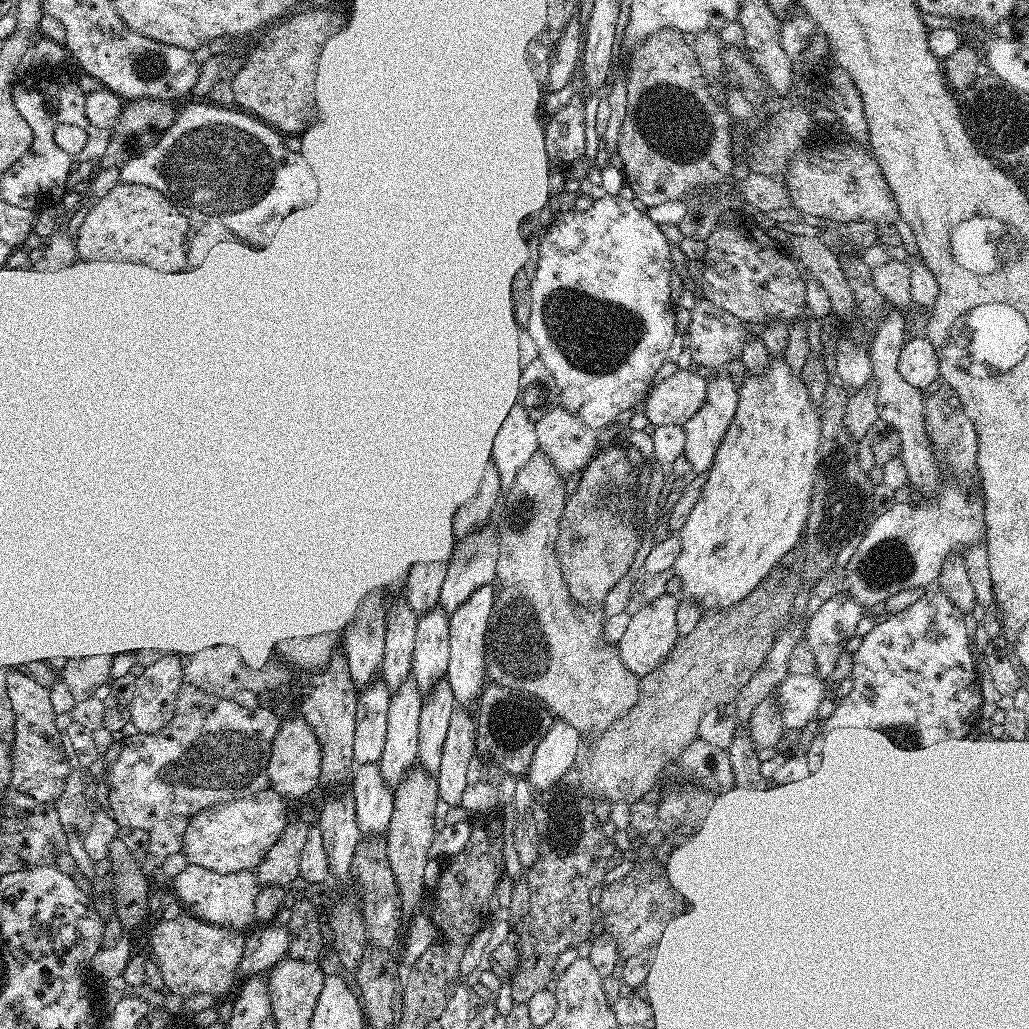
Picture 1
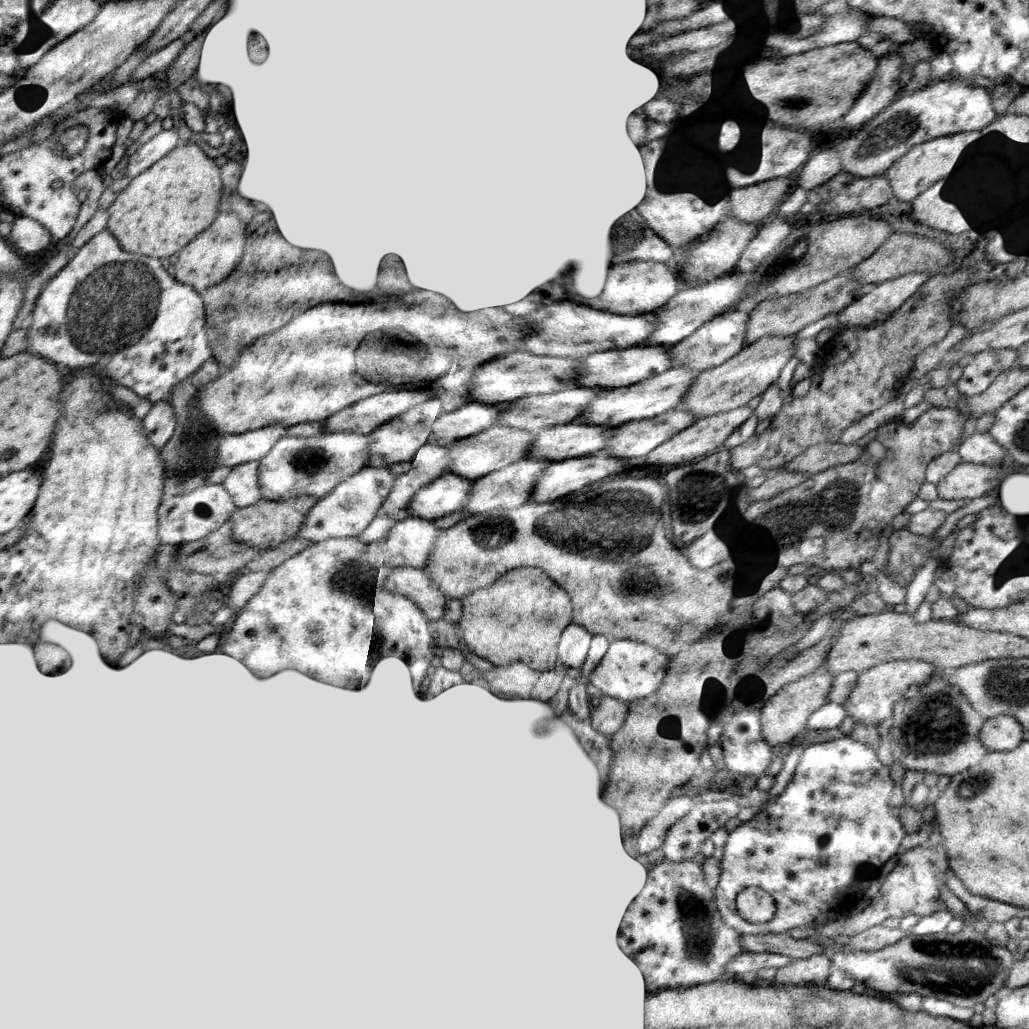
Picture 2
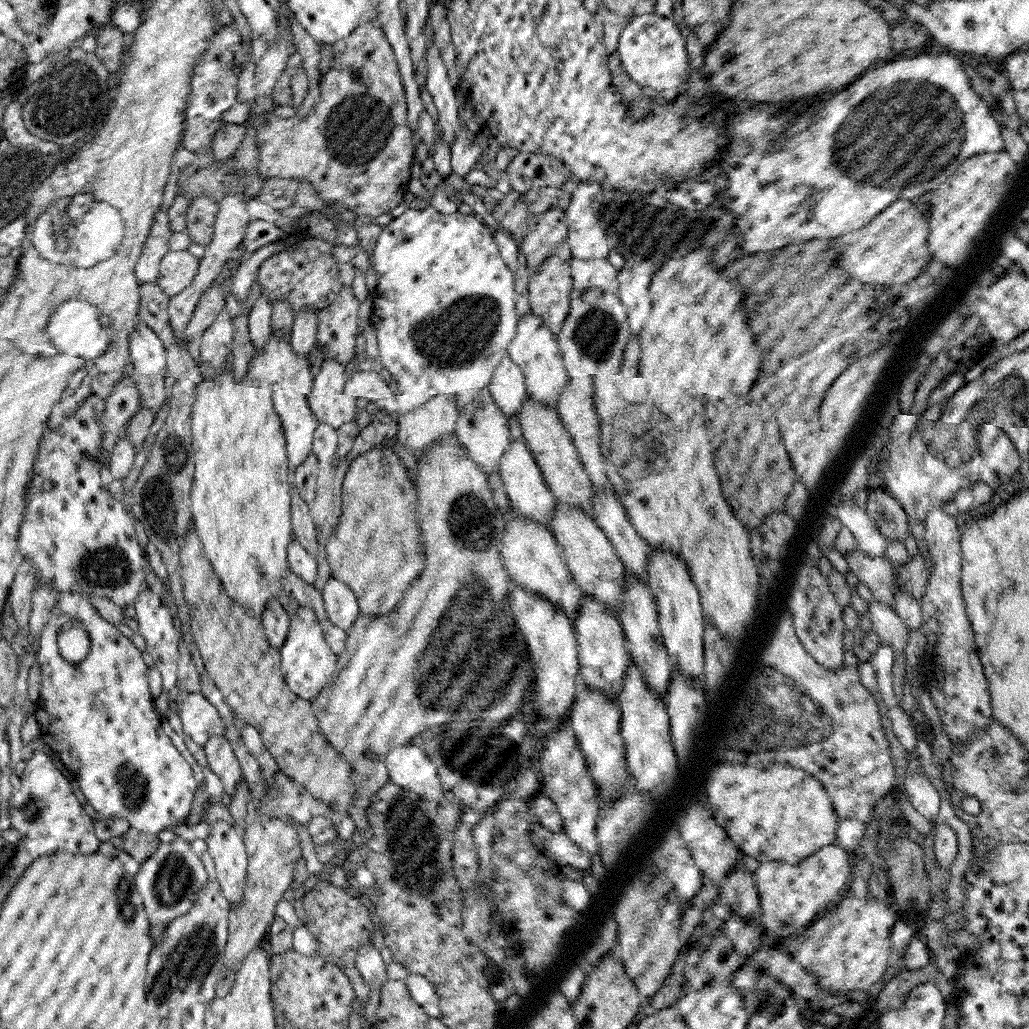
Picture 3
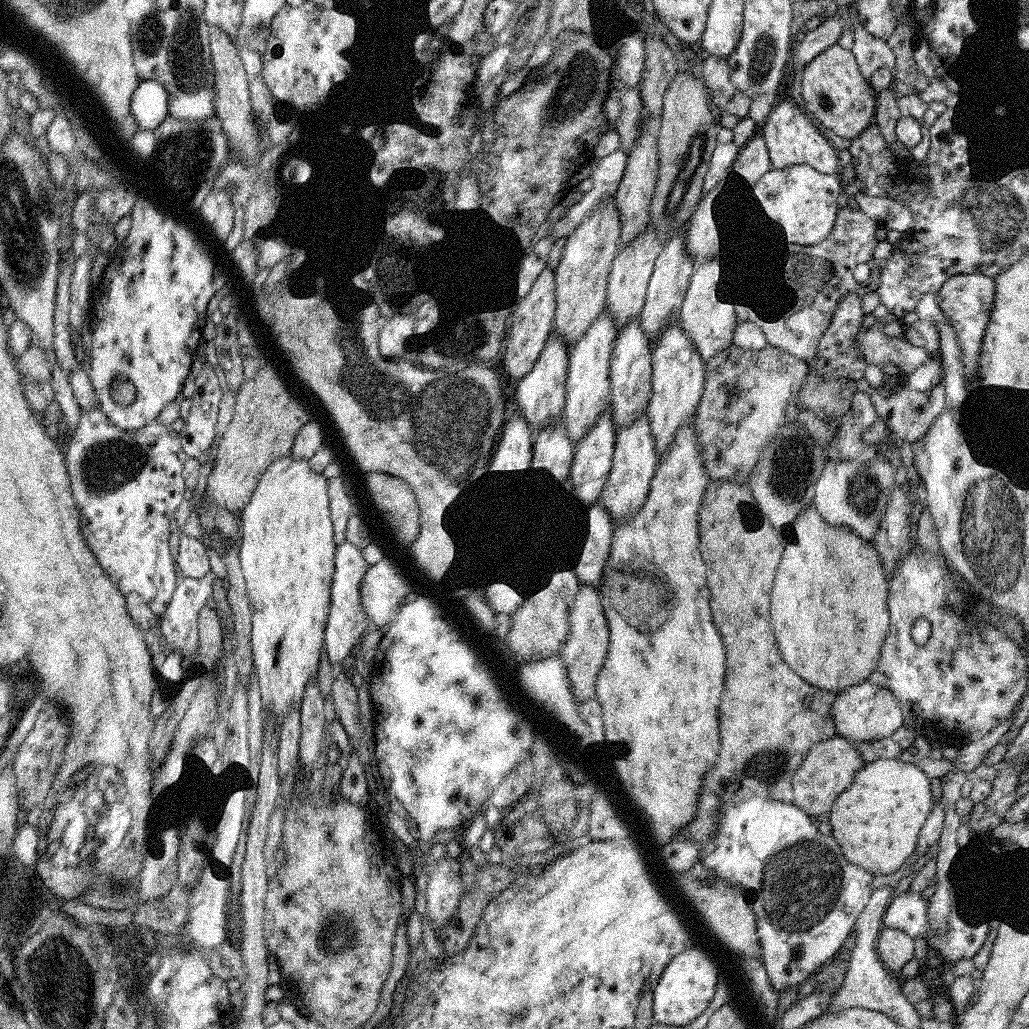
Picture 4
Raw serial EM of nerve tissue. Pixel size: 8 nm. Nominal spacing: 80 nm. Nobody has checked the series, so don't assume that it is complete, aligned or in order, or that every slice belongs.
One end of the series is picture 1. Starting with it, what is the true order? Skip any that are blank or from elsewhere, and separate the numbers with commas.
1, 3, 2, 4

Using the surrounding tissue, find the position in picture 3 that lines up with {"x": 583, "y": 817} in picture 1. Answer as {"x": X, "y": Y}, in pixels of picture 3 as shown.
{"x": 386, "y": 839}

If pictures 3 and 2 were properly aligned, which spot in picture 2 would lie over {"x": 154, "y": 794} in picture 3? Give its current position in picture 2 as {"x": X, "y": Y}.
{"x": 861, "y": 784}

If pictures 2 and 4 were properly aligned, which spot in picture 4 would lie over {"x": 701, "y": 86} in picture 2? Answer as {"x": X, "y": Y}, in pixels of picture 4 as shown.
{"x": 866, "y": 147}

